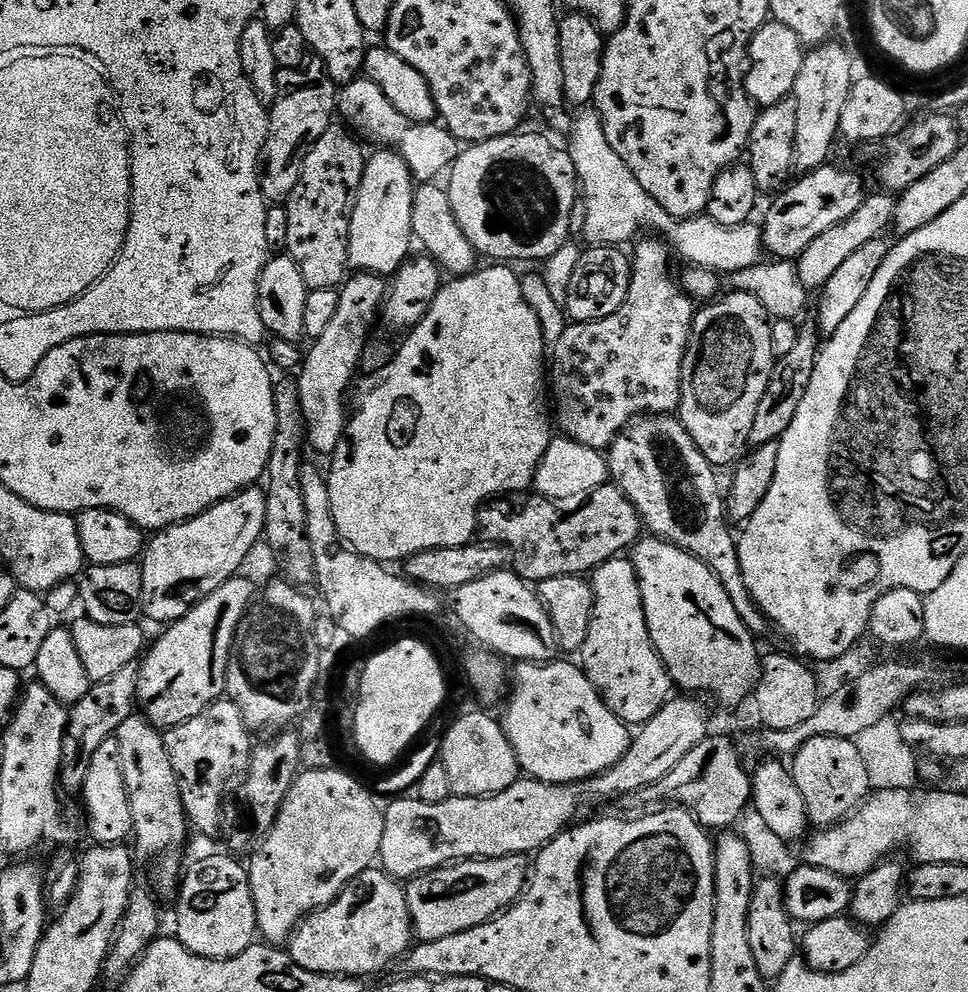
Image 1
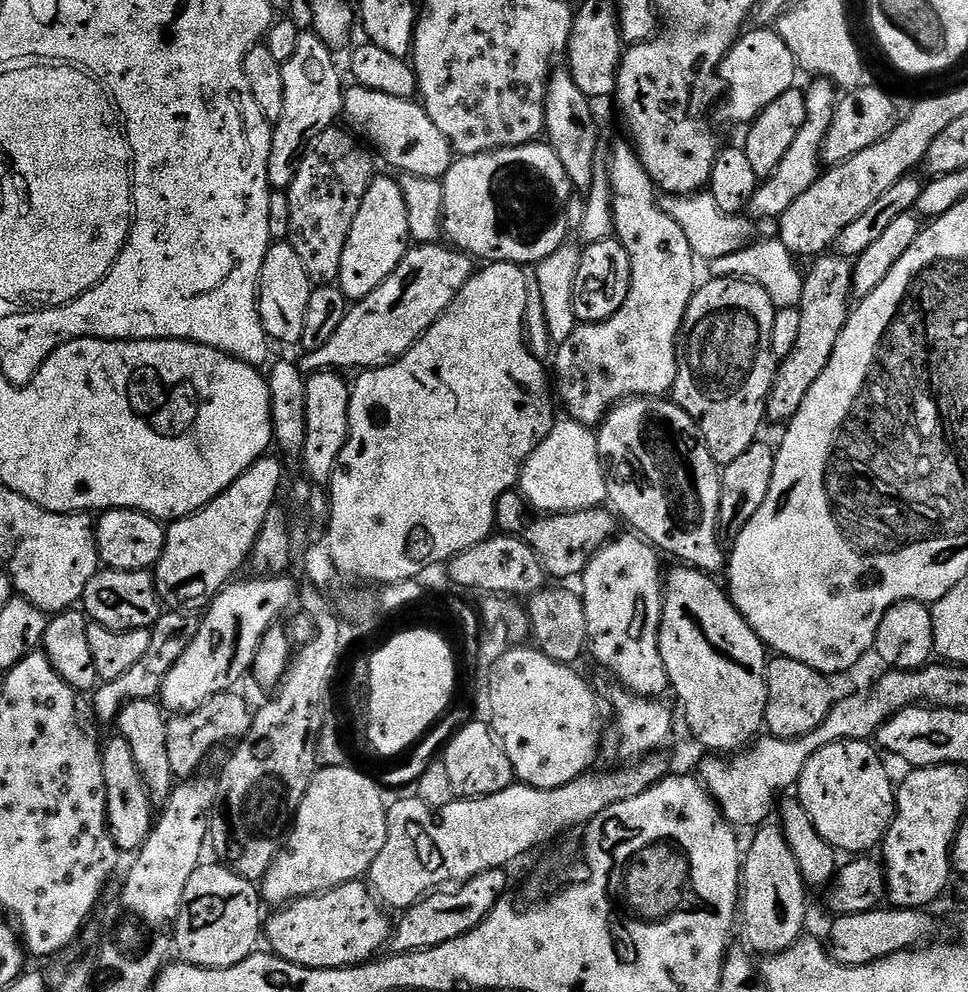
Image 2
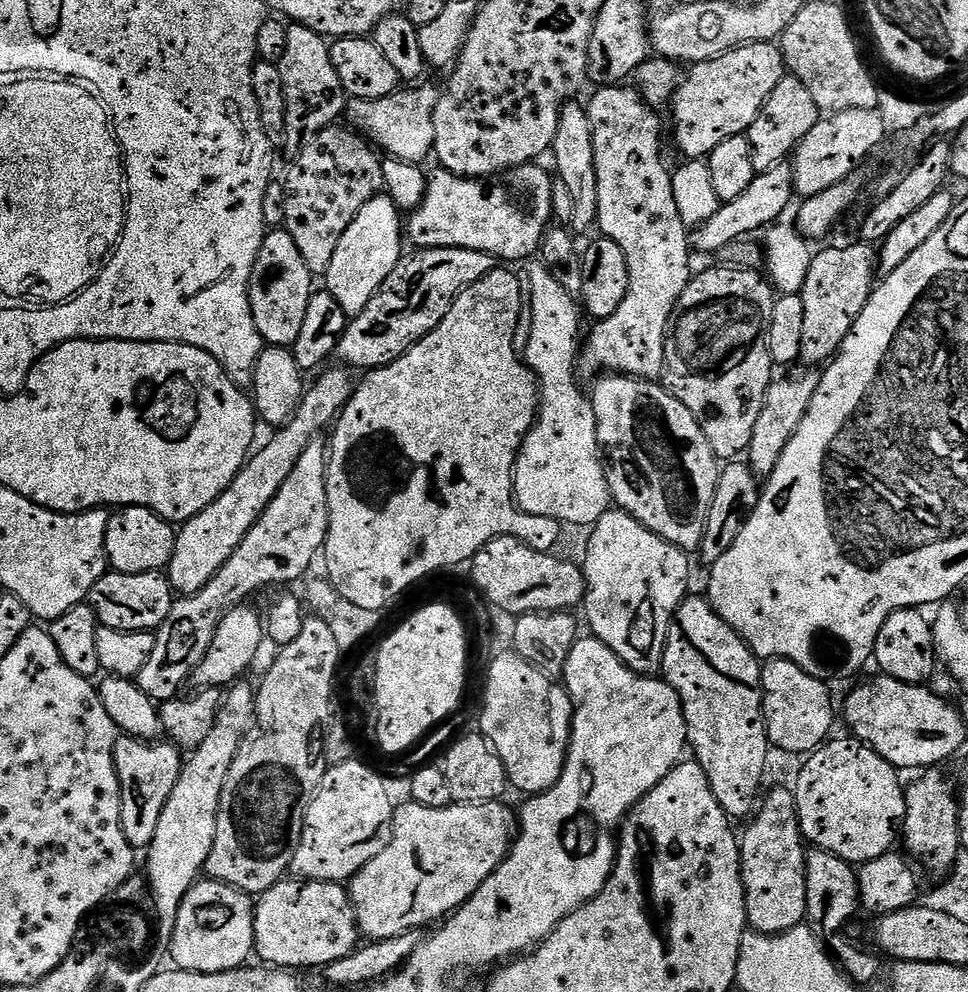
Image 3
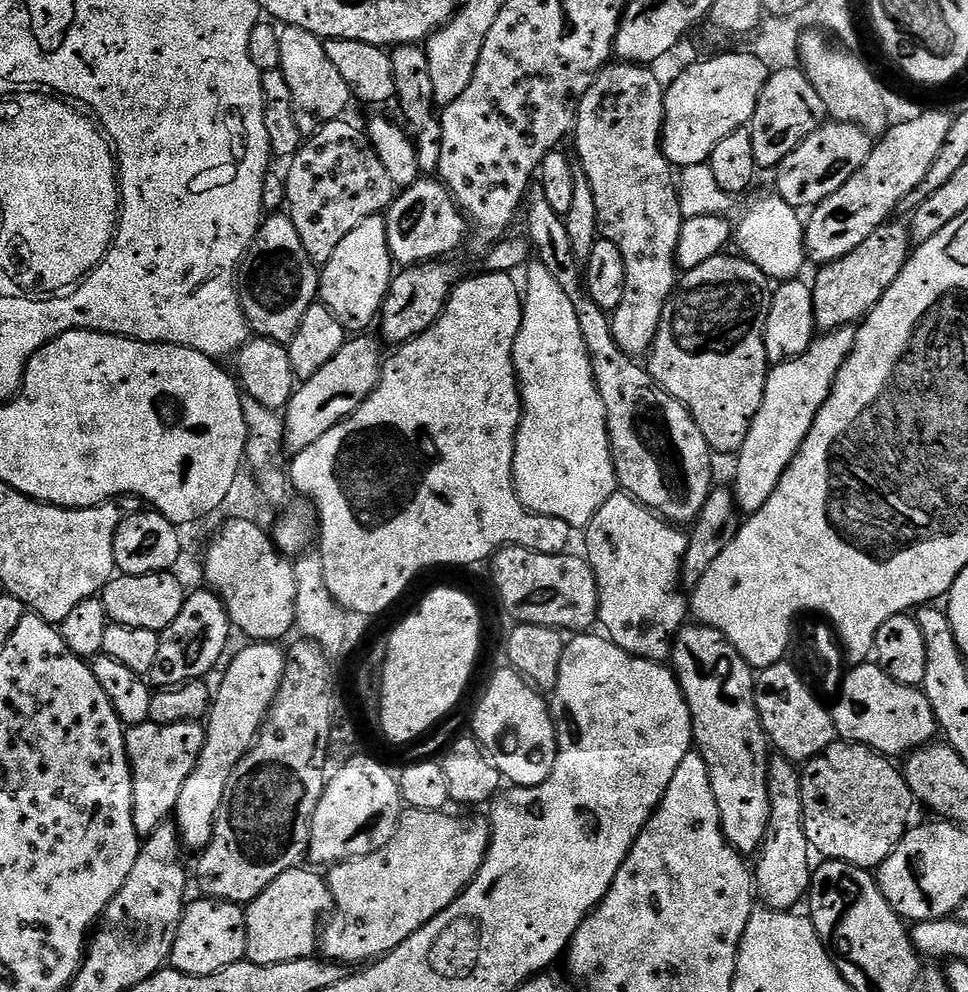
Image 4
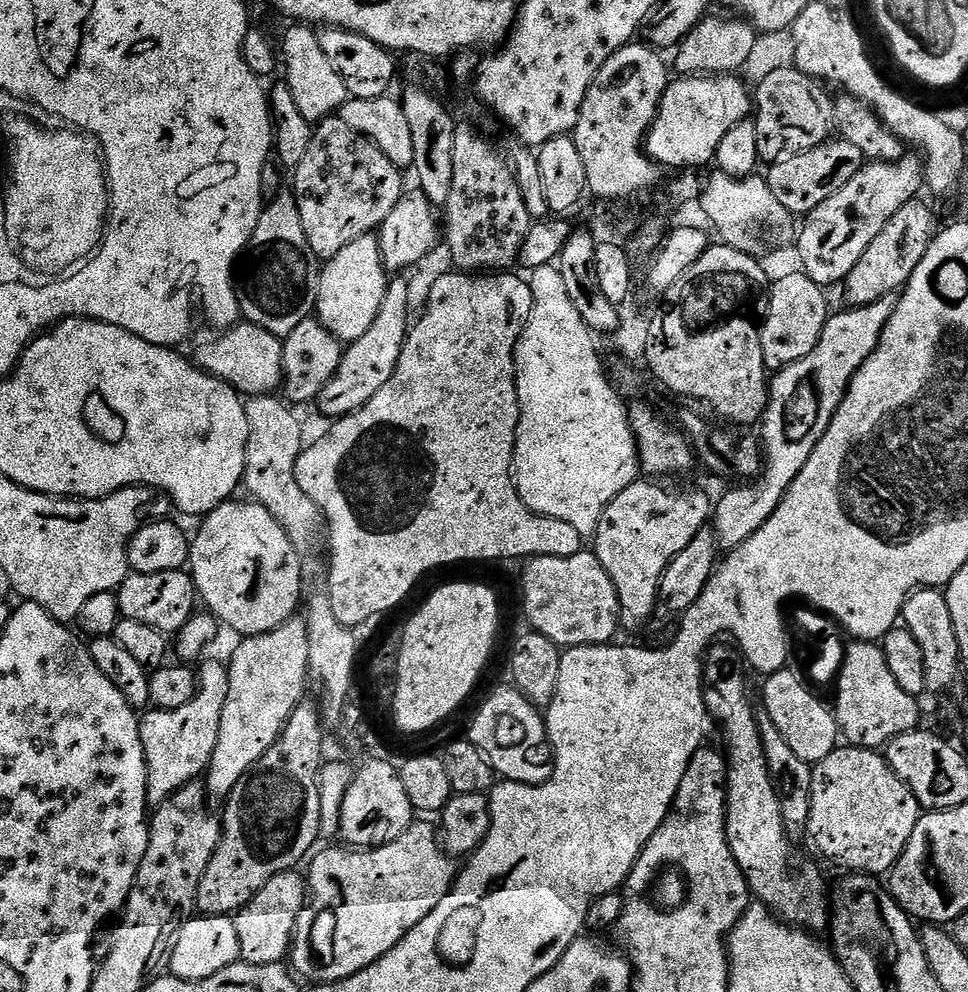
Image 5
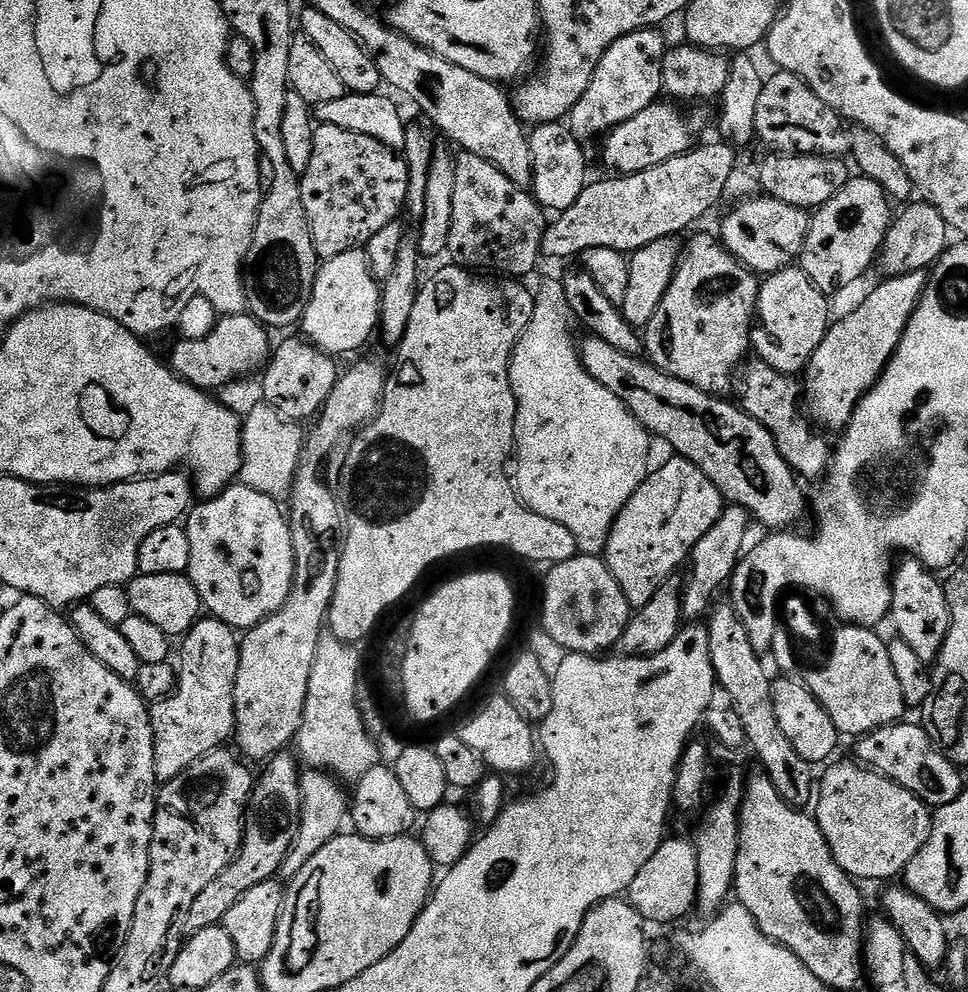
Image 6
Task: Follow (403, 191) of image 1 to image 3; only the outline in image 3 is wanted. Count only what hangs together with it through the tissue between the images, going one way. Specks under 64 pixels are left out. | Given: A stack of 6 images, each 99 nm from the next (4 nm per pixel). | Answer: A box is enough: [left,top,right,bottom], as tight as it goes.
[322,194,402,317]

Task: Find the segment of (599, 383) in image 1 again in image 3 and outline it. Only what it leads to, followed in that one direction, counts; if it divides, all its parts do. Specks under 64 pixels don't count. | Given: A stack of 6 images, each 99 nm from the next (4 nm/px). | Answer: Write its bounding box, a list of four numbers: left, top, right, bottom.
[578,87,694,380]

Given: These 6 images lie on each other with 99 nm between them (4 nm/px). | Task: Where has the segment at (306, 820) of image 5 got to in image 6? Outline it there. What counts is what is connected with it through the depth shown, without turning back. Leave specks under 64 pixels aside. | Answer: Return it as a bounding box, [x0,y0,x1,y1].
[183,754,301,934]

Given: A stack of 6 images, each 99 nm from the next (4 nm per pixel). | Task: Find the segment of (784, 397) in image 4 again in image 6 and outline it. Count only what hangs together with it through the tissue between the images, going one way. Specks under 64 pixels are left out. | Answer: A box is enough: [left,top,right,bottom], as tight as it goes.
[682,272,926,622]

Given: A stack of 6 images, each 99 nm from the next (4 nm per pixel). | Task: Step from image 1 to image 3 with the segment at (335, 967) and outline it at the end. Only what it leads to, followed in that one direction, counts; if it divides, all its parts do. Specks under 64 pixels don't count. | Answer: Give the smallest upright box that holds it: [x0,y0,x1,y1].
[254,878,361,970]

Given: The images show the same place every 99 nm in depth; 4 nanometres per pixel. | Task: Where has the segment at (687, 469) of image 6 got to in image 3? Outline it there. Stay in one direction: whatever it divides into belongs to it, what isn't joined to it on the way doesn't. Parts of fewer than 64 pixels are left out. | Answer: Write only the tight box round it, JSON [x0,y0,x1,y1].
[582,510,689,677]

